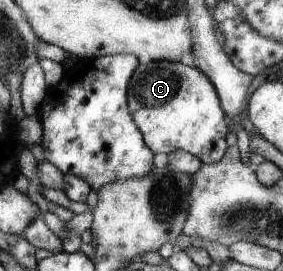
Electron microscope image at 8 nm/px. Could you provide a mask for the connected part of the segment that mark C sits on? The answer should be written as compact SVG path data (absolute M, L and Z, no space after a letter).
M150 61L140 64L133 72L128 88L132 117L153 153L169 154L183 149L203 164L223 159L228 151L225 143L227 113L219 98L216 86L203 71L181 62Z

